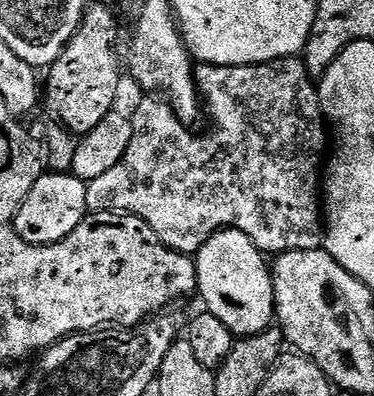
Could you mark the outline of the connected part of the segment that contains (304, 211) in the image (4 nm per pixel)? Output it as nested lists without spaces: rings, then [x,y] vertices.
[[[286,59],[284,61],[268,61],[262,65],[201,65],[196,70],[195,80],[199,86],[199,93],[202,98],[205,97],[209,101],[217,101],[217,122],[213,125],[213,130],[210,131],[206,137],[193,137],[193,129],[190,126],[185,125],[180,121],[176,115],[174,115],[172,109],[164,100],[158,99],[156,96],[149,95],[137,105],[137,110],[131,113],[131,120],[133,122],[133,134],[131,135],[131,143],[127,147],[127,155],[123,155],[123,159],[119,159],[119,163],[115,163],[115,167],[111,167],[111,171],[105,172],[103,175],[99,175],[99,179],[88,182],[85,186],[85,208],[89,213],[107,213],[110,211],[116,211],[118,213],[129,213],[133,217],[143,219],[143,223],[149,226],[151,231],[155,231],[155,235],[161,240],[162,243],[169,249],[174,249],[176,253],[184,253],[186,255],[196,254],[197,250],[201,248],[201,245],[207,240],[208,237],[212,237],[214,233],[220,233],[222,229],[234,229],[239,231],[243,235],[247,235],[247,239],[251,239],[251,243],[255,243],[255,247],[260,249],[262,253],[266,255],[276,255],[278,253],[286,253],[287,251],[307,251],[308,249],[318,248],[319,242],[323,237],[323,229],[319,224],[319,165],[317,169],[317,144],[321,141],[321,125],[323,129],[323,114],[316,104],[311,100],[311,85],[309,89],[310,78],[303,72],[303,65],[300,60]]]

